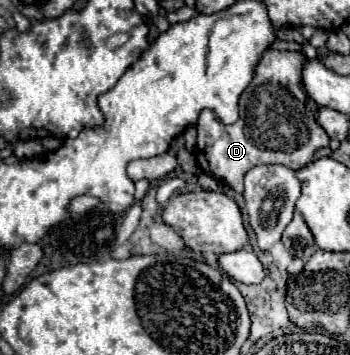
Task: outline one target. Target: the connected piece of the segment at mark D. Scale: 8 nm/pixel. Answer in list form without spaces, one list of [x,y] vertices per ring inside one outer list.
[[[268,50],[262,58],[262,62],[256,68],[254,80],[248,84],[248,88],[242,92],[242,104],[240,104],[240,118],[232,126],[218,124],[214,112],[202,110],[198,118],[198,144],[196,144],[196,160],[204,174],[212,174],[214,178],[222,180],[236,192],[244,192],[244,176],[250,168],[262,166],[262,164],[284,164],[288,168],[300,170],[304,168],[312,158],[314,152],[320,148],[330,146],[330,138],[324,132],[324,128],[316,120],[318,106],[310,96],[306,94],[302,86],[302,68],[306,64],[306,56],[300,52],[280,52],[280,50]]]

